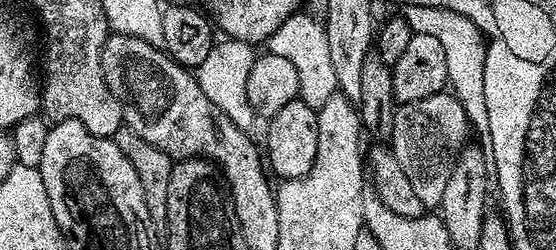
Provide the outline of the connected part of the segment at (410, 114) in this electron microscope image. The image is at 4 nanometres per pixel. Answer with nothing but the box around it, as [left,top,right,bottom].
[389,91,469,210]

